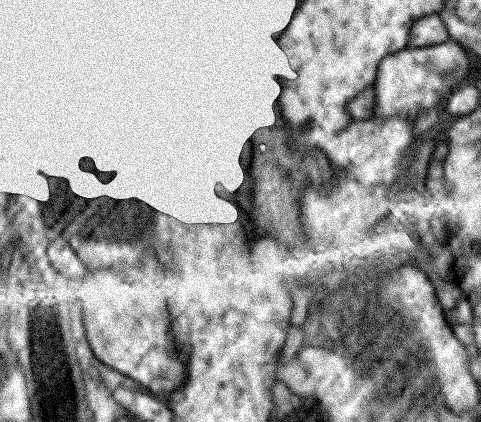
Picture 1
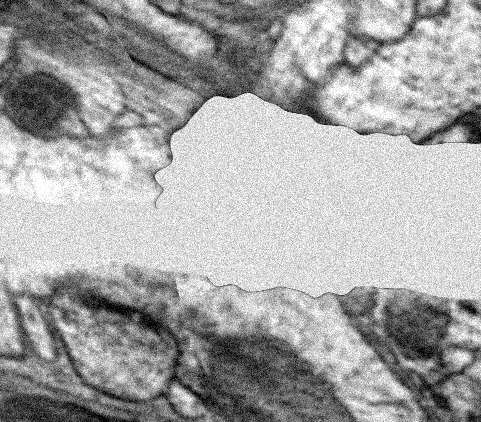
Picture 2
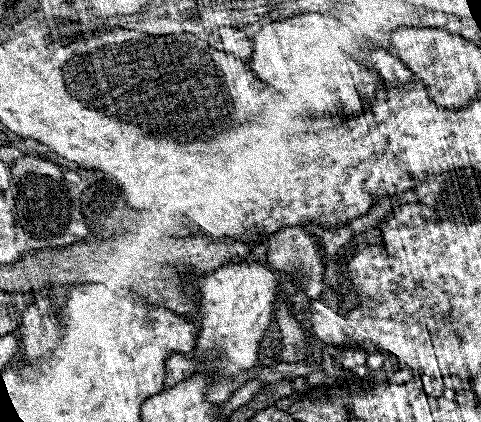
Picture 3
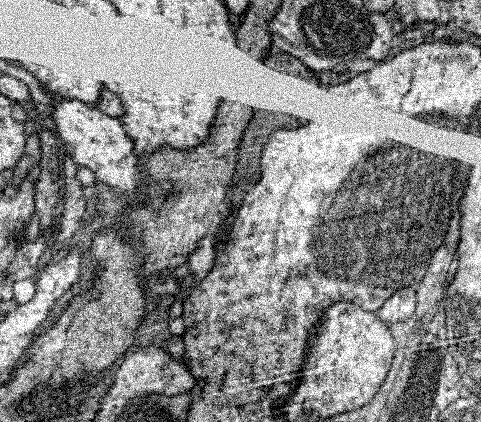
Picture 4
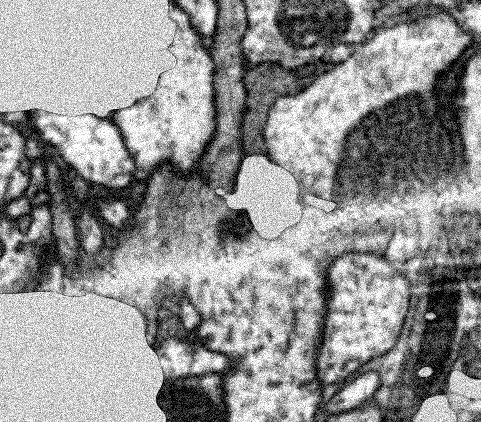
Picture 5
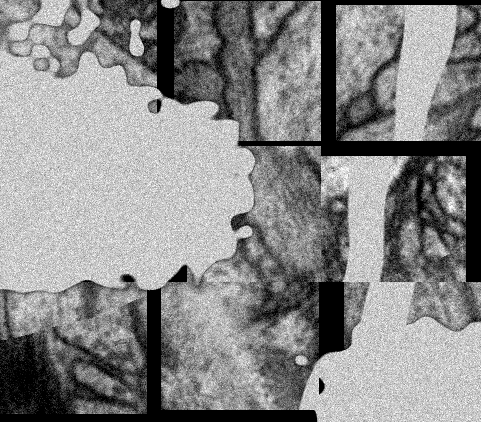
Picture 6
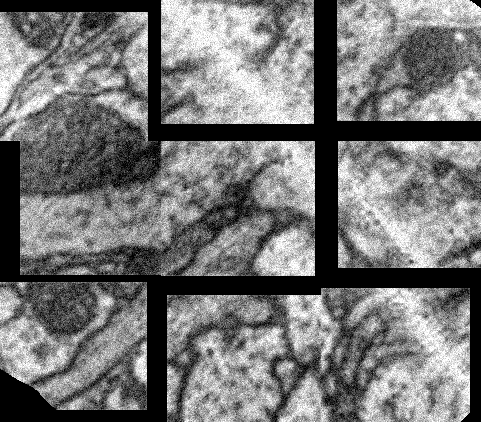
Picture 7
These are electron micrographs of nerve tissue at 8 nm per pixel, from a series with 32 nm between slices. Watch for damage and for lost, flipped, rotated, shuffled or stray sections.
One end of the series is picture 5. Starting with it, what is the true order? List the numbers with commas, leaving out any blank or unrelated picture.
5, 6, 4, 2, 1, 7, 3

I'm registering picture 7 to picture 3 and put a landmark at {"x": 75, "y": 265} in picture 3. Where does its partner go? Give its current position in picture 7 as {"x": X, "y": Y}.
{"x": 121, "y": 333}

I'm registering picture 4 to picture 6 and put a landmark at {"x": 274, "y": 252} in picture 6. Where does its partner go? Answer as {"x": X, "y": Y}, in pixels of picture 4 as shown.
{"x": 183, "y": 261}

